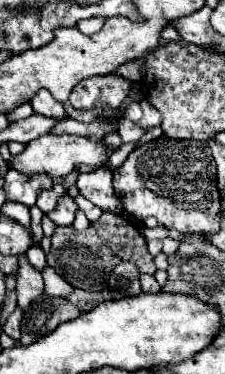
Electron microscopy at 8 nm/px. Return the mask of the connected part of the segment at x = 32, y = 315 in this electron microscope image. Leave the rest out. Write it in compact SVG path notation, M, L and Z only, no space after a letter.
M42 295L30 303L30 307L24 309L24 319L22 319L22 345L30 345L36 339L46 337L52 333L60 323L72 321L80 315L80 311L62 297L52 297L52 295Z

